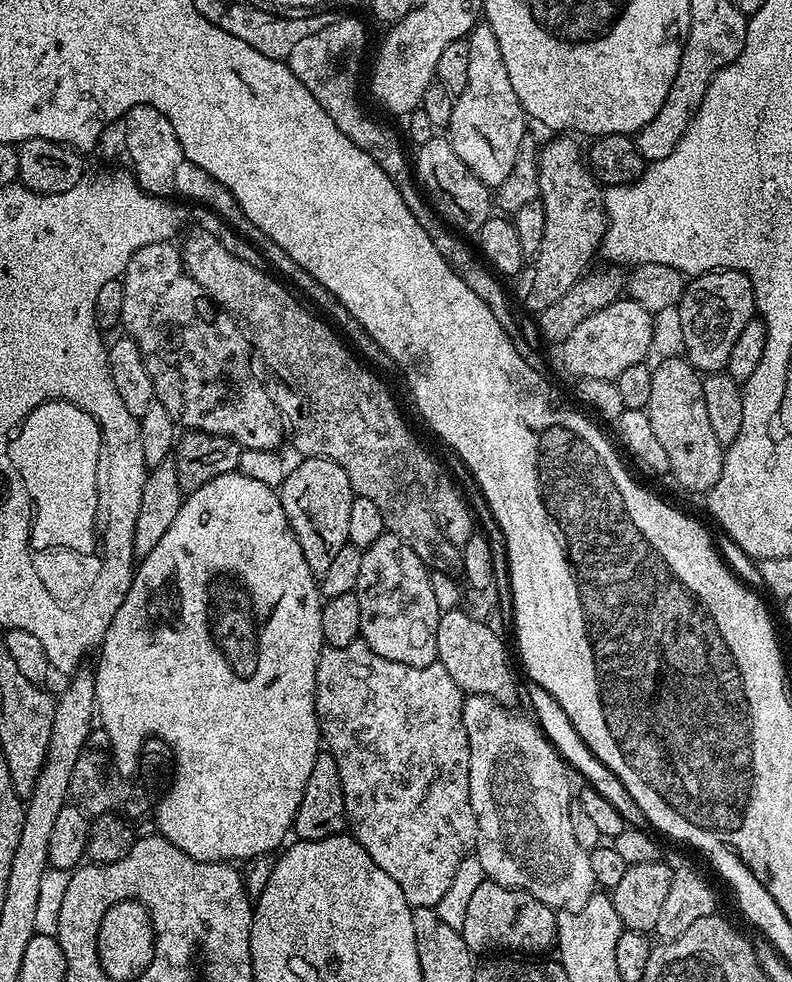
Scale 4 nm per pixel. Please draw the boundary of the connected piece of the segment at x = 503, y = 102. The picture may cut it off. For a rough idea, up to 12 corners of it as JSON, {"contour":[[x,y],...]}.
{"contour":[[494,30],[470,67],[446,138],[483,184],[501,184],[526,135]]}

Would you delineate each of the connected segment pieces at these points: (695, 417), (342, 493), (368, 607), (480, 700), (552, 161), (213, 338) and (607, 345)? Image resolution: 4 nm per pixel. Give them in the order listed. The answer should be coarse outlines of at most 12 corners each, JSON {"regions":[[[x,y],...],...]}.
{"regions":[[[683,355],[652,368],[646,411],[668,470],[706,494],[724,448],[701,373]],[[309,456],[278,495],[319,578],[348,543],[348,472]],[[386,530],[363,549],[360,639],[437,663],[430,569]],[[488,696],[462,710],[485,877],[577,912],[597,891],[570,768]],[[573,137],[539,149],[542,246],[519,277],[538,314],[589,271],[604,194]],[[172,242],[122,279],[123,331],[181,429],[277,451],[236,317]],[[627,298],[562,345],[572,378],[615,382],[652,348],[653,313]]]}

